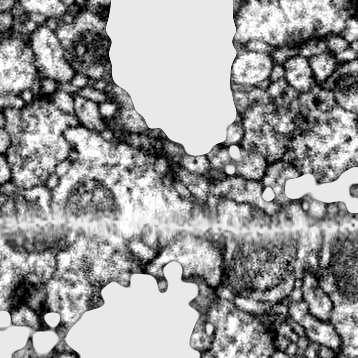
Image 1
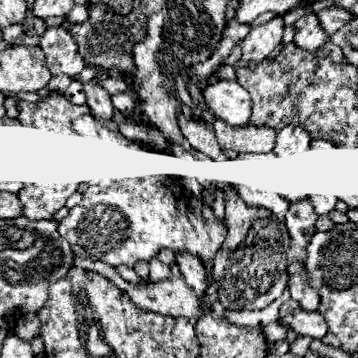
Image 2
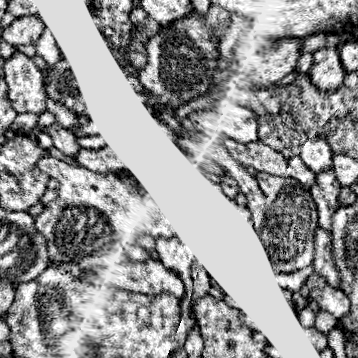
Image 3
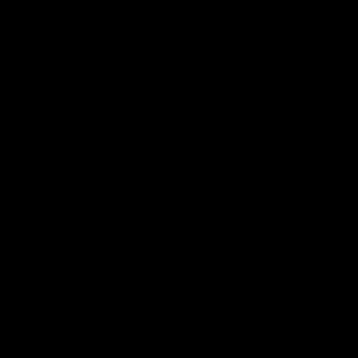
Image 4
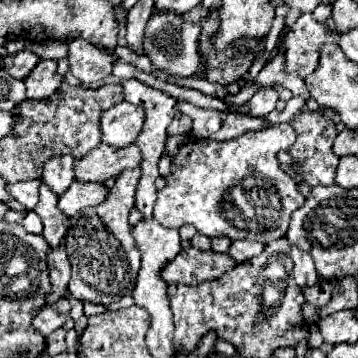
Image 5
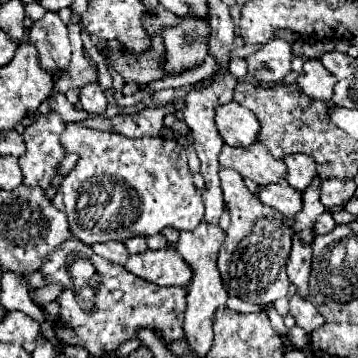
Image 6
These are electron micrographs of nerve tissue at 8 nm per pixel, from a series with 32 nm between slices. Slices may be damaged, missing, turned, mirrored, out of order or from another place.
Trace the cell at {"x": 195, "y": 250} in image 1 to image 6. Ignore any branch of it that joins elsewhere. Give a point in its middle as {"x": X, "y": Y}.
{"x": 163, "y": 267}

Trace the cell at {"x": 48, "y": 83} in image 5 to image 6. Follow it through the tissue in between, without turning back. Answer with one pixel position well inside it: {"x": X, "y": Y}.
{"x": 317, "y": 82}

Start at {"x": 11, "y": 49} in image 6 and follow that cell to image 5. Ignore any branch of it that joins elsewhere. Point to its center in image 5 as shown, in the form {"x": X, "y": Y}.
{"x": 356, "y": 45}

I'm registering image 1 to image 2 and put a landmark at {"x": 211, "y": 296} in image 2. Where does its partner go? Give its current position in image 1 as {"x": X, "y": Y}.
{"x": 223, "y": 284}

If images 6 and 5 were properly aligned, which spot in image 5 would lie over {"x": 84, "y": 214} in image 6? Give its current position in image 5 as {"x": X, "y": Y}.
{"x": 273, "y": 214}

